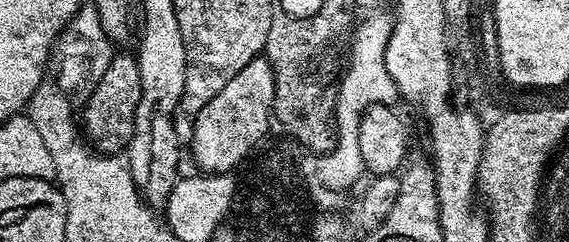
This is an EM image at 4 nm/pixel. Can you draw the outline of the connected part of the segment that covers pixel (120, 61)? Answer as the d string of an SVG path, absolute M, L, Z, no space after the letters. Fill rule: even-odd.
M133 53L118 54L106 62L104 76L100 76L94 89L86 95L80 110L80 130L91 151L103 156L118 156L129 147L134 135L136 108L140 104L141 91L140 68Z

